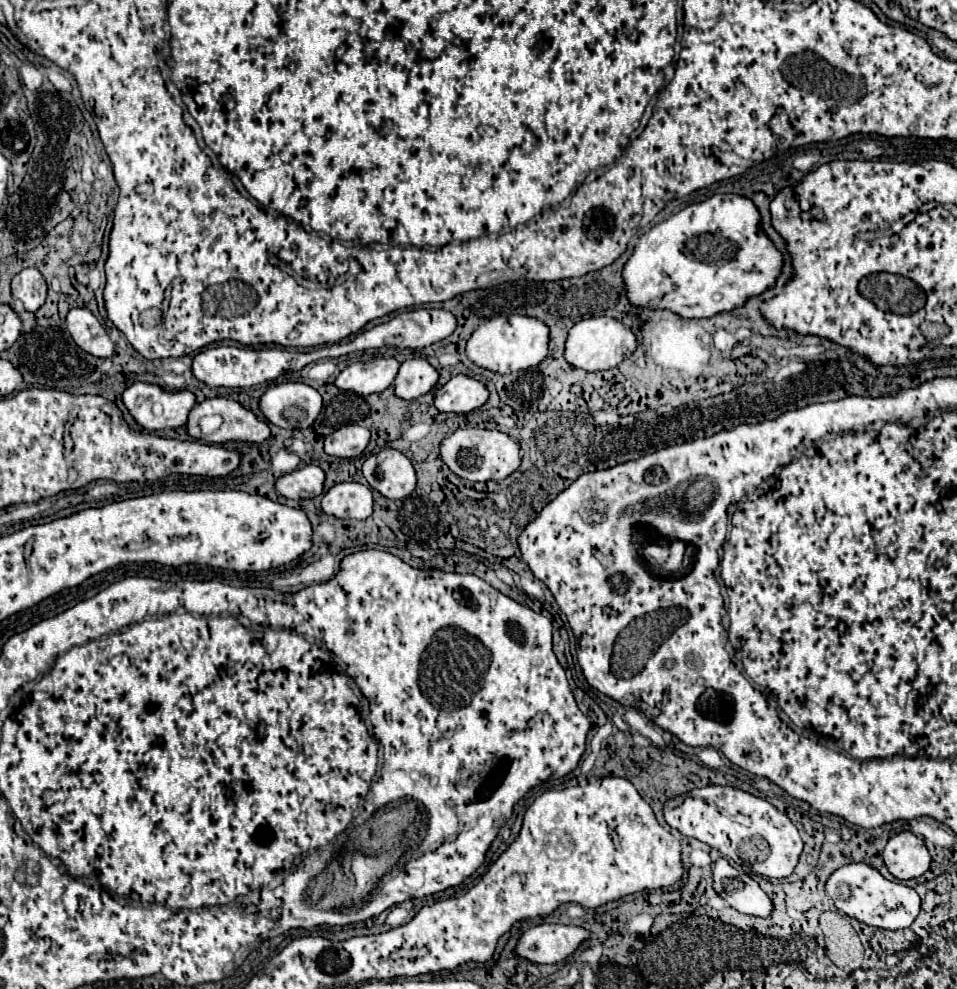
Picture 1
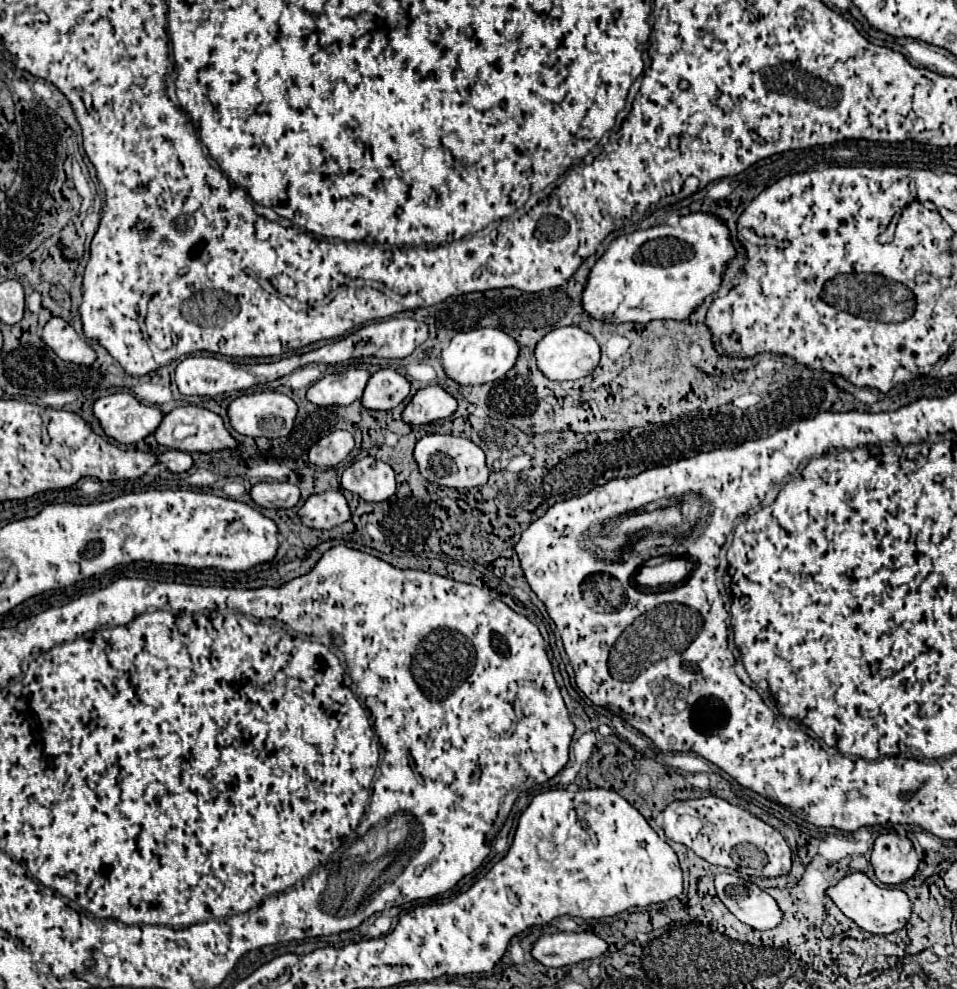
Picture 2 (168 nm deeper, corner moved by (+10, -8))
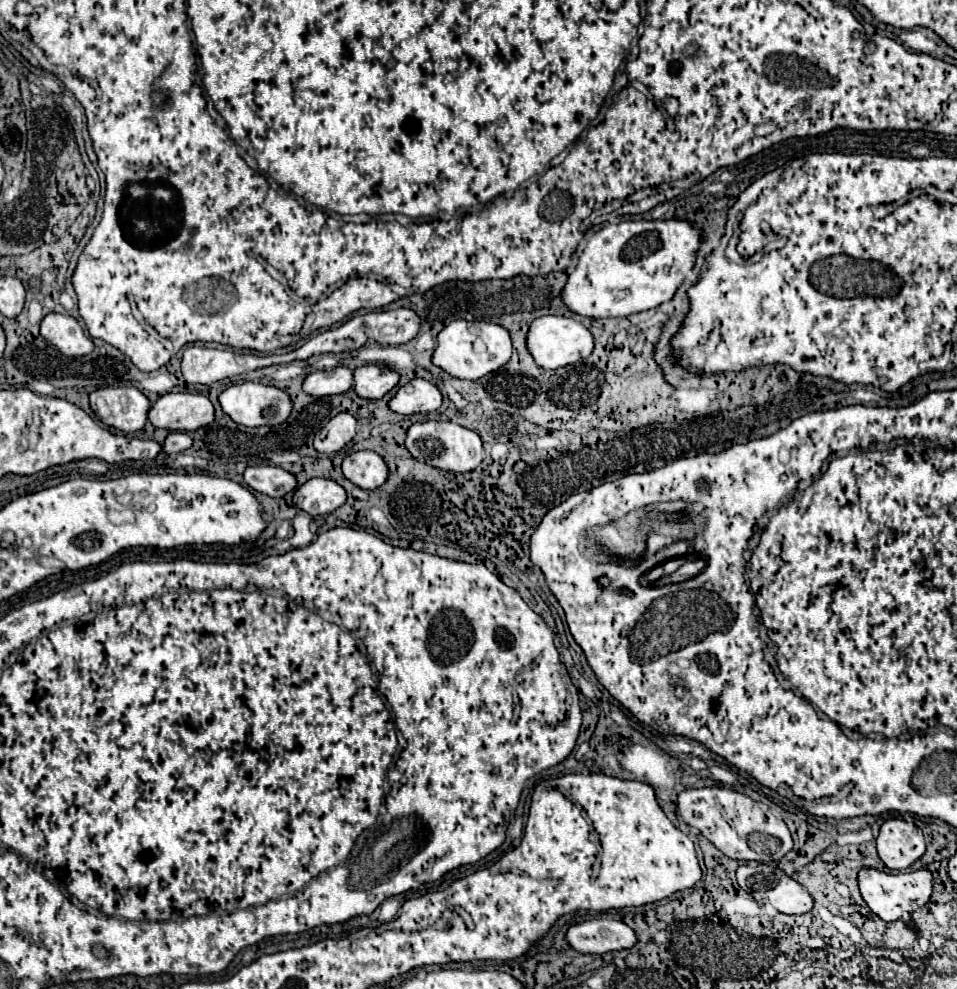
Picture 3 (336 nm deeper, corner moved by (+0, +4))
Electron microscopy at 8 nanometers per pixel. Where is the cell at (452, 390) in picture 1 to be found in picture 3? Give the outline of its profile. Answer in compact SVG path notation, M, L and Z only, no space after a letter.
M424 378L410 380L406 386L398 388L396 396L388 402L388 406L396 414L412 416L412 414L428 414L436 412L442 406L442 394L436 384Z

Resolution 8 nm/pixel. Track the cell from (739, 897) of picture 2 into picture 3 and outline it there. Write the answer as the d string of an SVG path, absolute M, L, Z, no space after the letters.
M742 864L736 880L756 902L770 904L782 914L804 914L812 910L810 894L782 870L768 864Z

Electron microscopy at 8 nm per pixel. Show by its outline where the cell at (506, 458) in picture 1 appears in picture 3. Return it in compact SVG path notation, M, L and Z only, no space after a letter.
M428 420L428 422L418 422L410 426L406 436L406 448L416 460L446 472L472 472L484 460L482 438L474 430L468 430L452 422L442 422L442 420Z

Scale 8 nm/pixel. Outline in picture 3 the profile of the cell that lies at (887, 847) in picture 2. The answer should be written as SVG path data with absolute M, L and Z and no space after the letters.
M902 818L886 820L880 828L876 842L878 856L890 870L906 870L926 852L922 830Z

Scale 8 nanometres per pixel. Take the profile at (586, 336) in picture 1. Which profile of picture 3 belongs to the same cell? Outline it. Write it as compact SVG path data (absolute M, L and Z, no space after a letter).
M542 316L542 318L536 318L528 330L528 350L532 352L538 366L542 366L544 370L546 368L556 370L588 358L594 350L594 336L582 322L574 318Z

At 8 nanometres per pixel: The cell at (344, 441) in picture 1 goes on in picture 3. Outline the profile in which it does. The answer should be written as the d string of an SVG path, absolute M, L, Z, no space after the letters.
M342 412L334 416L322 430L316 432L314 436L314 448L322 454L334 454L340 452L352 438L356 436L358 422L352 414Z

